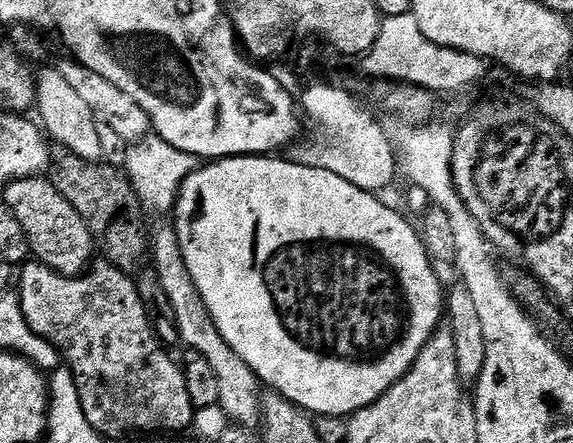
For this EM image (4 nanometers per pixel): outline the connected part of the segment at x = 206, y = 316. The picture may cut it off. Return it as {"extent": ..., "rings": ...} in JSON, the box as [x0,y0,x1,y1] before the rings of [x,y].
{"extent":[150,222,261,426],"rings":[[[165,222],[154,228],[150,240],[150,260],[154,265],[158,278],[162,282],[162,290],[166,290],[166,298],[170,302],[170,310],[174,310],[173,325],[181,345],[198,350],[206,362],[214,369],[218,378],[218,398],[220,408],[234,424],[252,426],[260,420],[261,384],[256,379],[252,368],[230,350],[230,342],[218,334],[218,326],[214,326],[214,318],[206,310],[206,302],[198,294],[198,286],[194,286],[194,278],[190,278],[190,270],[186,270],[186,262],[182,258],[182,250],[178,246],[176,229]]]}

